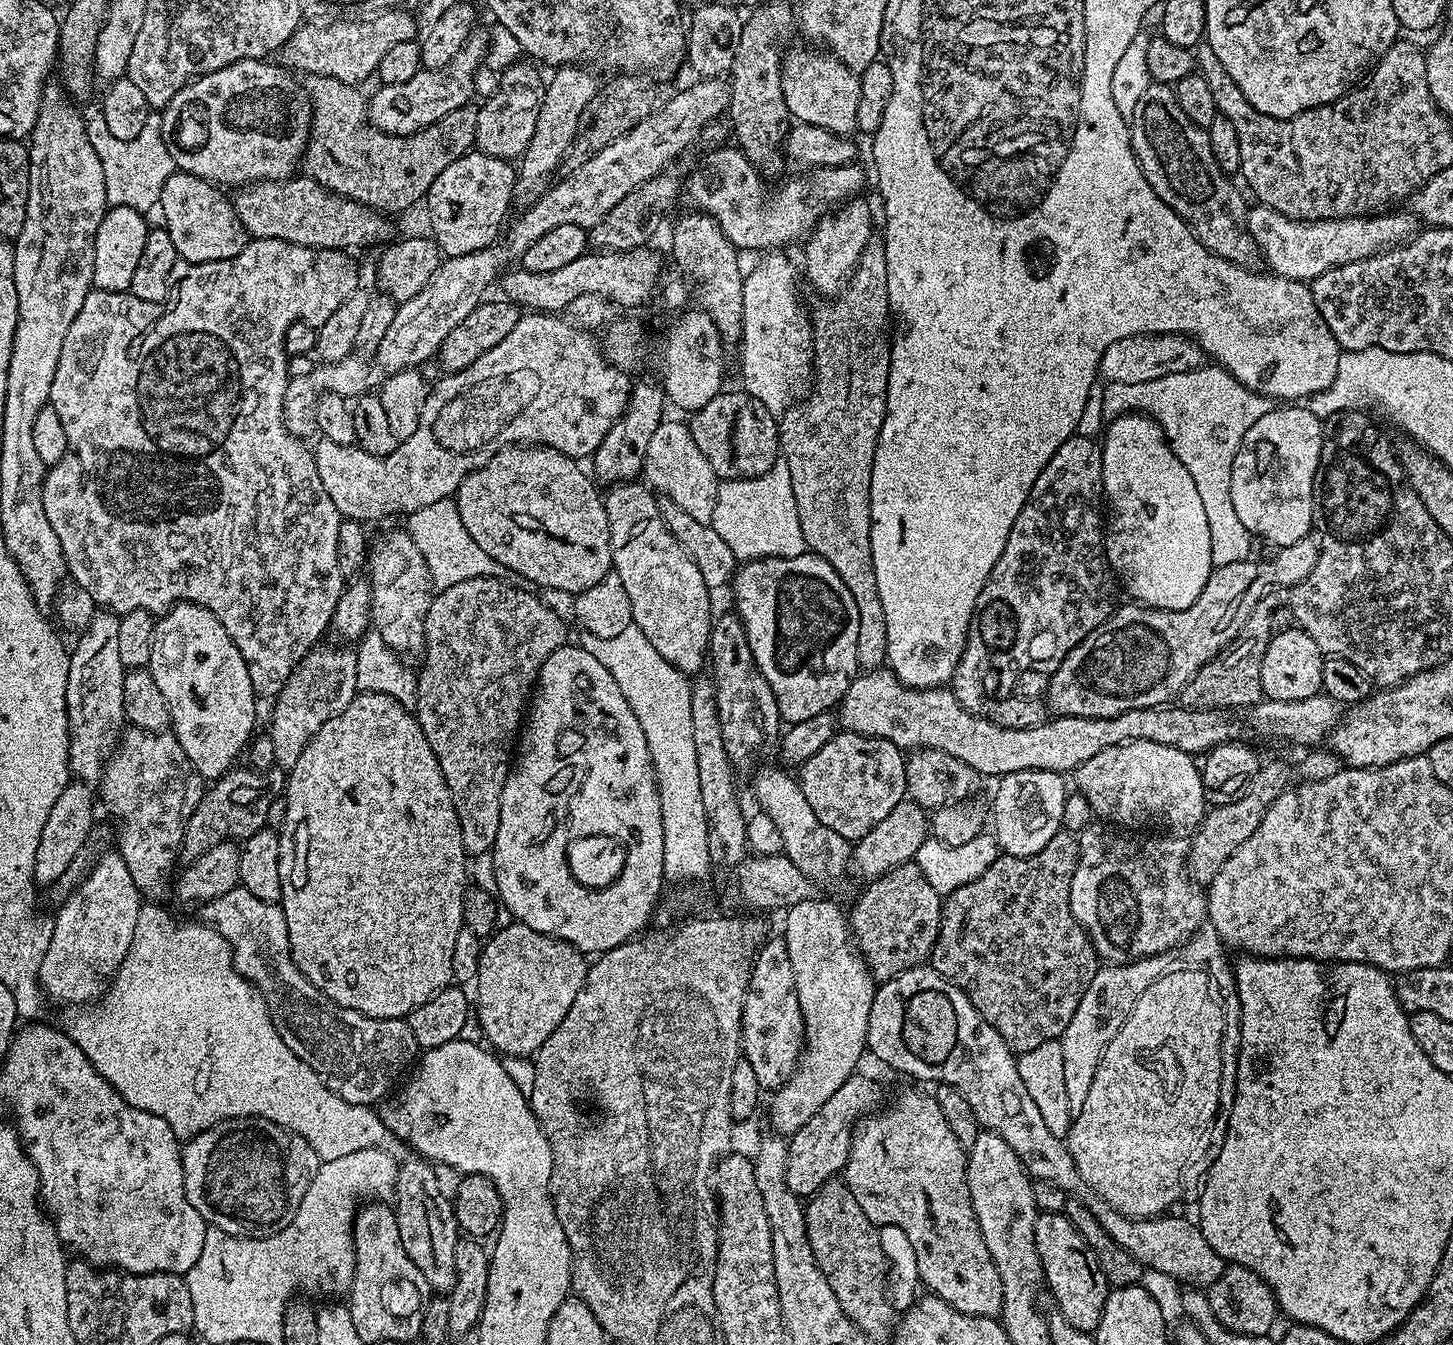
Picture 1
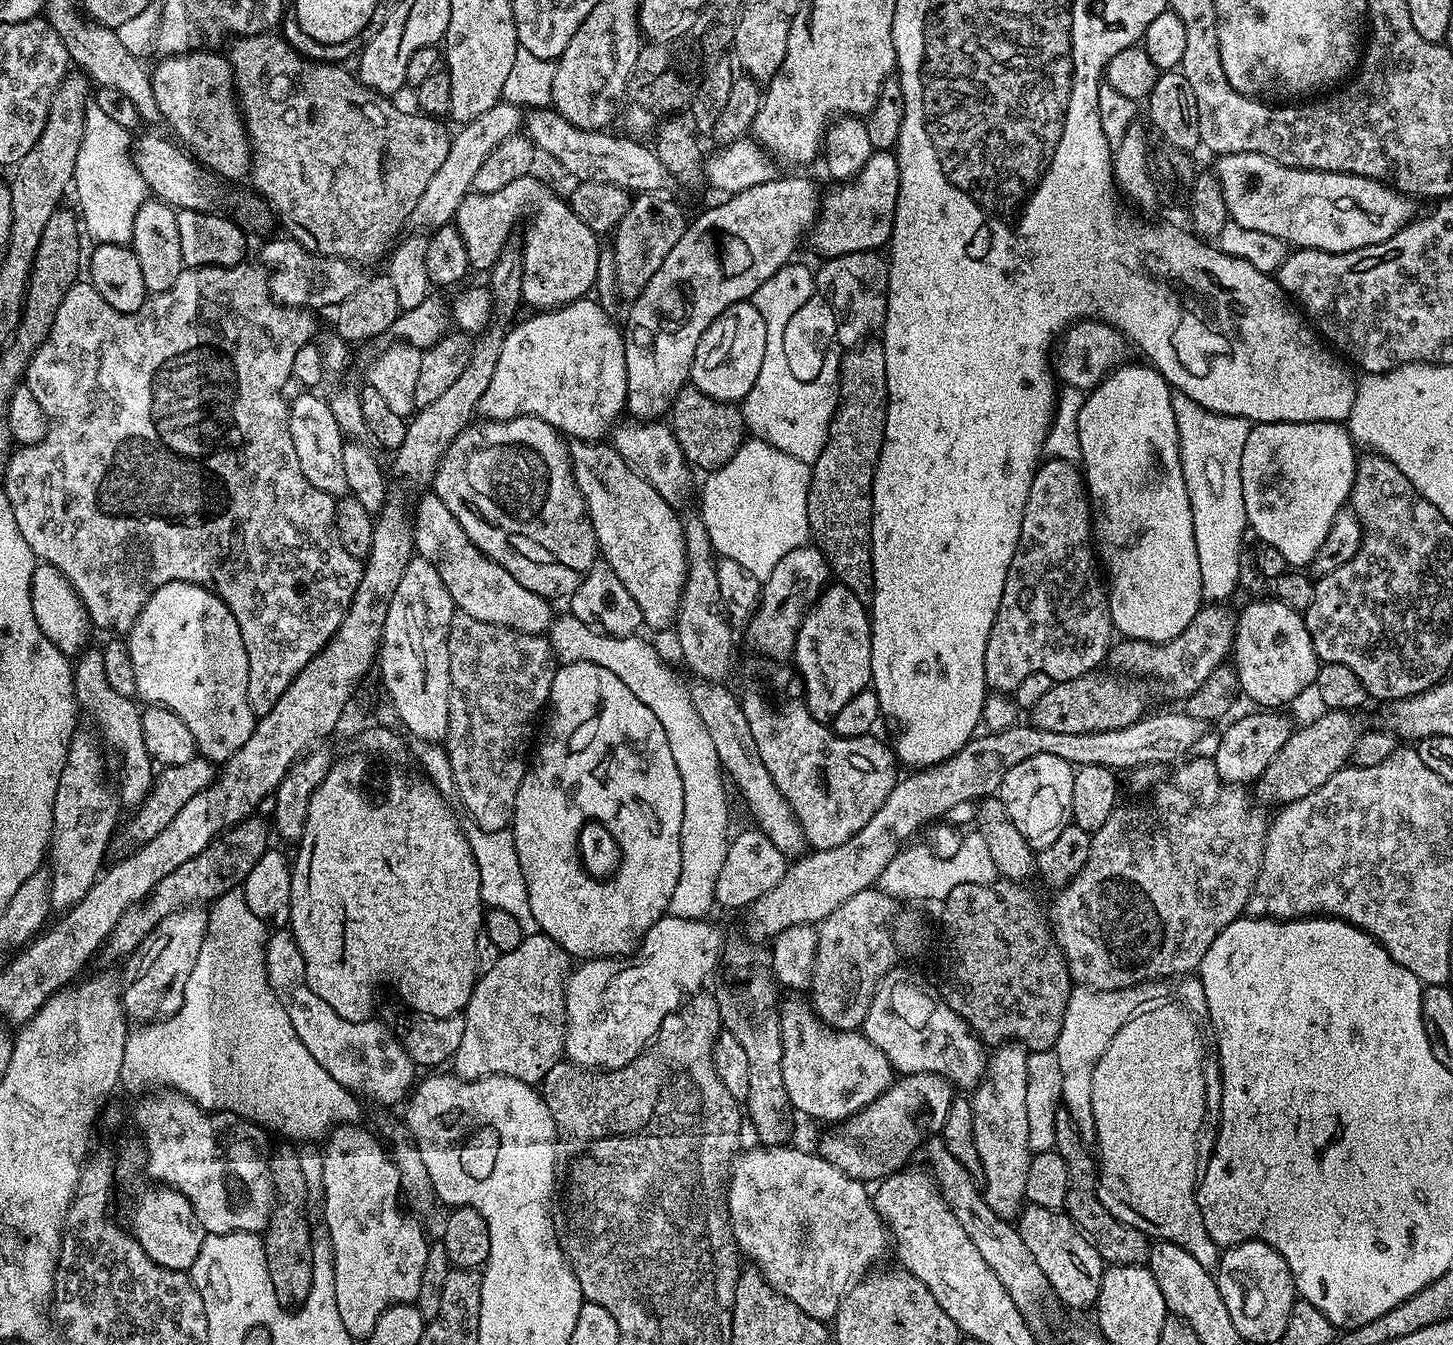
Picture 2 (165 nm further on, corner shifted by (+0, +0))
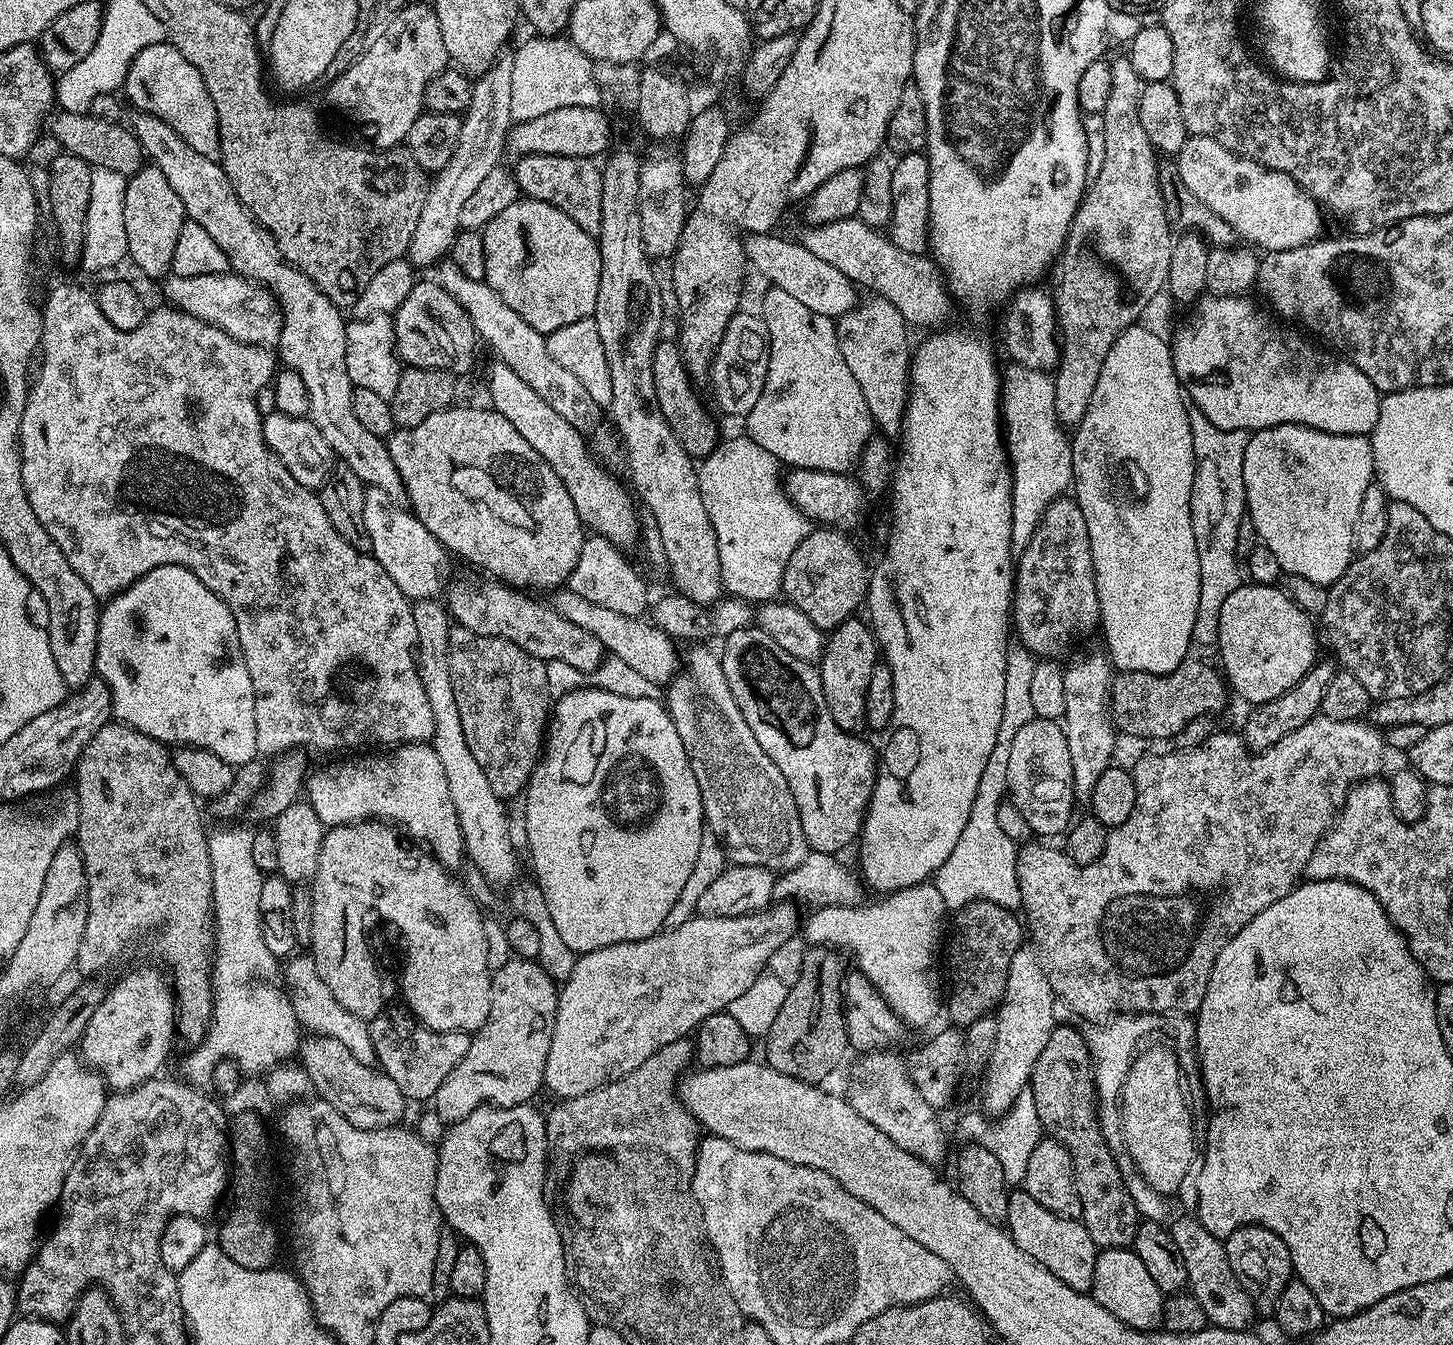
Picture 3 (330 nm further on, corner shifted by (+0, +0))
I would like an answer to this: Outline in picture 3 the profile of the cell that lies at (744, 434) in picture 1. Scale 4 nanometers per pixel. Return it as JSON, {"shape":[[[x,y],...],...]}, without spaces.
{"shape":[[[661,339],[654,350],[654,394],[658,394],[658,410],[662,410],[662,418],[674,430],[674,438],[682,442],[686,454],[693,458],[703,458],[713,450],[722,439],[722,433],[716,429],[716,420],[708,413],[706,405],[700,401],[700,396],[695,392],[694,381],[689,376],[684,359],[680,353],[679,343],[675,339]]]}

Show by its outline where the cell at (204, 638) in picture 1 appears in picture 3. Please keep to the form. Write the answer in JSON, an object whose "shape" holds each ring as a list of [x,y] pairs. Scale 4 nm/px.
{"shape":[[[158,566],[101,607],[96,676],[106,682],[112,695],[111,715],[159,744],[210,750],[233,766],[257,759],[254,686],[240,652],[234,614],[189,568]]]}

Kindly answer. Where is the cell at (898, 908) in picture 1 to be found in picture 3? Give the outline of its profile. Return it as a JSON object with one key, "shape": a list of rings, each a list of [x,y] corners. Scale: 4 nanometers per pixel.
{"shape":[[[809,947],[806,958],[802,958],[802,975],[798,982],[788,988],[786,1002],[782,1002],[782,1010],[778,1010],[778,1018],[774,1018],[774,1026],[770,1026],[768,1035],[763,1037],[763,1059],[774,1070],[786,1074],[790,1078],[804,1080],[808,1084],[819,1085],[840,1063],[844,1055],[850,1052],[846,1026],[844,1025],[844,968],[845,957],[835,948]]]}

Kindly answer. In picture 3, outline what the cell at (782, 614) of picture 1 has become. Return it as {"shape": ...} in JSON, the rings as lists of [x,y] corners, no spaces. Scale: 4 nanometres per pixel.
{"shape":[[[849,618],[827,637],[818,661],[818,671],[826,706],[843,732],[860,734],[865,731],[866,686],[870,686],[870,670],[878,662],[878,645],[872,629],[857,618]]]}

